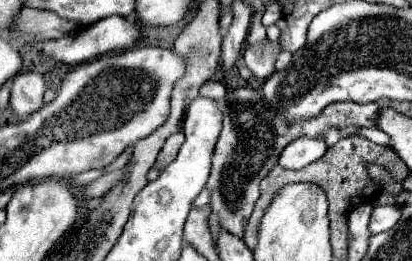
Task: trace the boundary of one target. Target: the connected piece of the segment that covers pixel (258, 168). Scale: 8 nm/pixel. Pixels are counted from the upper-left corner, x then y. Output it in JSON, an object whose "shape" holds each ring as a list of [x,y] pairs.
{"shape":[[[247,87],[233,89],[229,93],[229,103],[221,101],[219,107],[225,115],[223,131],[215,145],[207,189],[213,191],[211,207],[213,213],[219,217],[219,223],[229,233],[239,237],[243,237],[243,229],[253,213],[255,201],[259,199],[259,183],[277,163],[285,145],[289,145],[293,139],[301,135],[309,135],[309,137],[323,135],[329,127],[337,127],[343,131],[343,135],[351,135],[359,127],[373,127],[373,115],[377,115],[377,103],[375,107],[369,105],[333,107],[331,103],[317,119],[309,119],[309,123],[295,123],[293,127],[285,127],[281,119],[277,119],[277,115],[273,115],[273,111],[269,111],[265,103],[261,103],[261,93]]]}

